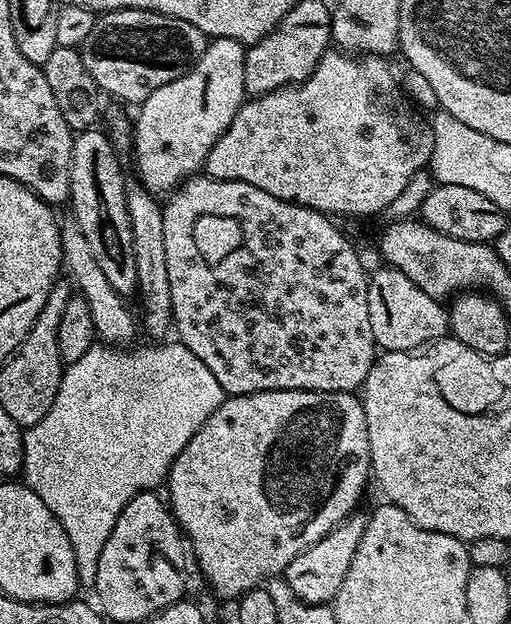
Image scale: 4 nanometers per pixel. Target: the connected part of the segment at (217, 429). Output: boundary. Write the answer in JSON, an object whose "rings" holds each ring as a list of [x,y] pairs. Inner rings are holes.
{"rings":[[[264,391],[250,395],[231,395],[222,401],[219,409],[207,417],[207,421],[187,441],[187,445],[175,457],[169,466],[167,476],[167,506],[181,528],[191,555],[197,558],[197,567],[203,578],[209,582],[209,587],[217,595],[229,599],[240,597],[246,591],[252,591],[257,583],[268,580],[299,557],[311,545],[315,545],[323,537],[327,537],[337,527],[340,527],[350,515],[358,510],[357,502],[365,491],[365,486],[371,483],[371,468],[369,465],[369,438],[367,437],[367,417],[363,413],[360,398],[351,391]]]}

